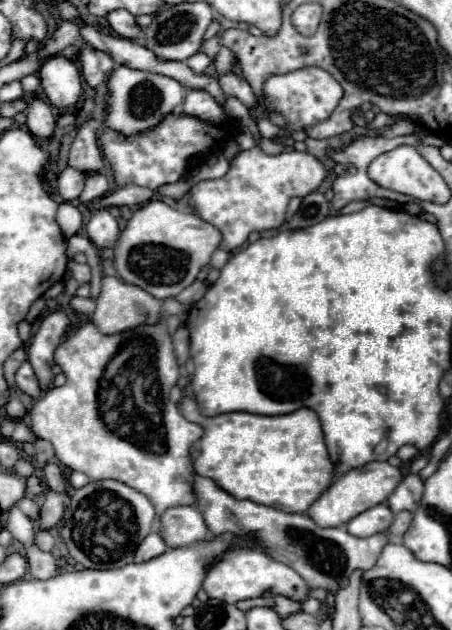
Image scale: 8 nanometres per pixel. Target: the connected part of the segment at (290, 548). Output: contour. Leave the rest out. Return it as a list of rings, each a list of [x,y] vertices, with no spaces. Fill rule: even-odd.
[[[194,476],[194,490],[198,494],[198,510],[202,512],[212,534],[254,534],[256,542],[266,548],[268,556],[294,568],[308,582],[310,588],[324,588],[330,592],[344,588],[348,584],[348,576],[356,568],[372,568],[384,544],[388,544],[386,534],[358,538],[344,528],[320,528],[306,514],[288,514],[270,506],[256,504],[252,500],[236,500],[220,490],[210,478]]]

